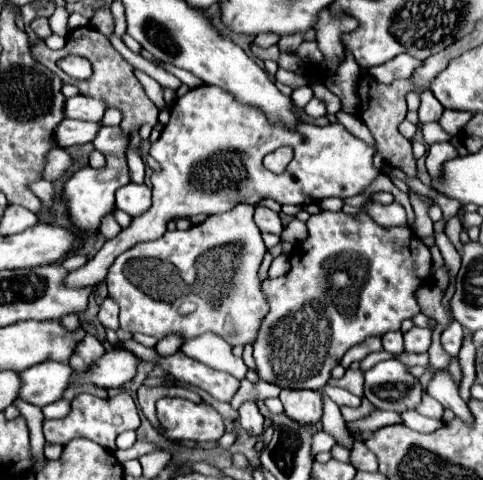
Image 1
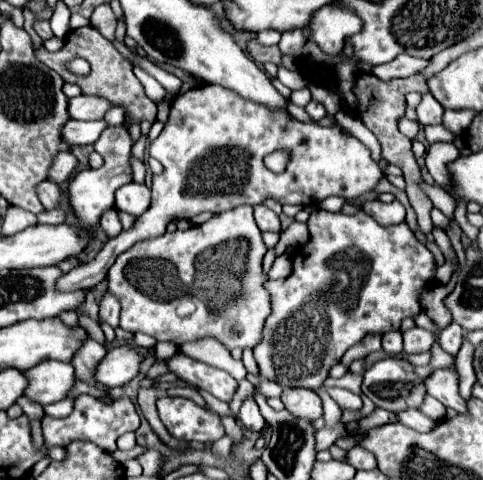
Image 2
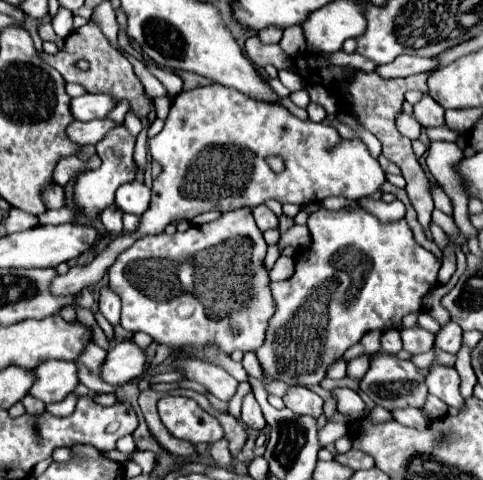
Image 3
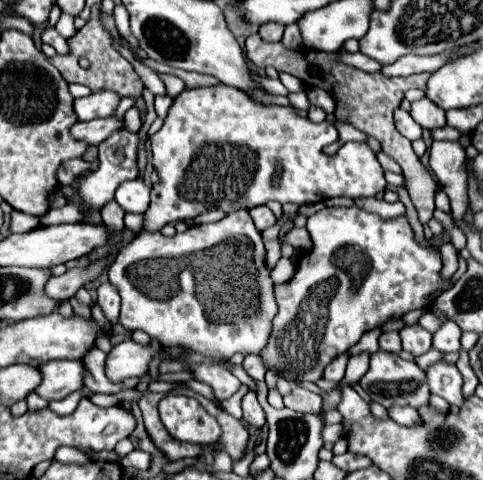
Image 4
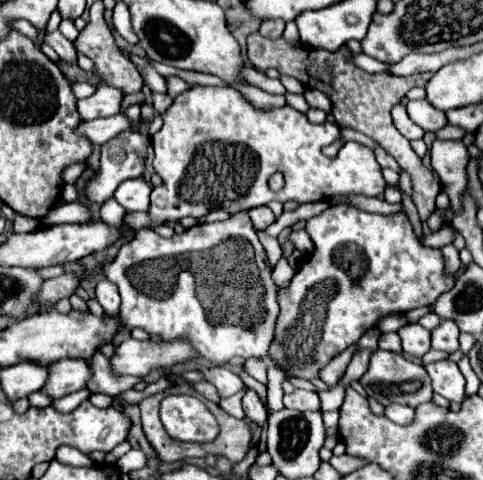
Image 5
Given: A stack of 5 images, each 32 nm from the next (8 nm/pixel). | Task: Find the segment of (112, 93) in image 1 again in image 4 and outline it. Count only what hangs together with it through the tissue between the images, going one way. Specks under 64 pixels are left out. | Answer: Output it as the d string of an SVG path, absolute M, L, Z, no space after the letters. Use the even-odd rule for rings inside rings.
M100 4L92 6L92 18L86 22L84 28L80 28L72 38L68 38L68 46L70 46L70 52L66 56L54 56L54 58L48 58L52 66L56 66L60 70L60 74L64 76L66 82L78 82L78 84L84 84L88 86L92 92L100 92L100 90L112 90L112 92L118 92L118 96L130 96L134 98L134 108L140 108L140 112L144 112L148 106L142 98L142 80L138 78L138 74L134 72L132 64L112 46L112 38L106 34L106 30L102 28L102 22L98 18L98 8ZM80 58L88 58L90 60L90 68L88 70L82 70L78 66L78 60Z

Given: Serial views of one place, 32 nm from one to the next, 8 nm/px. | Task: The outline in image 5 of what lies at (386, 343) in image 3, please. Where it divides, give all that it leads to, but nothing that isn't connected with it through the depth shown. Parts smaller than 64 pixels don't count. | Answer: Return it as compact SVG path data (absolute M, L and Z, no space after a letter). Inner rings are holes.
M390 332L390 334L382 334L382 336L380 336L380 342L378 342L378 348L380 348L380 350L402 352L402 346L400 346L400 336L398 336L396 332Z

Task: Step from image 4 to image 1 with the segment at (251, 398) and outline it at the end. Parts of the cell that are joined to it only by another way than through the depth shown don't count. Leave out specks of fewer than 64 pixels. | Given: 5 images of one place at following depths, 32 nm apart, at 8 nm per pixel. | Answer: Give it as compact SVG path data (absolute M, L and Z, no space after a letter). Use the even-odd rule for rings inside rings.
M254 402L242 404L238 414L240 414L240 418L238 418L240 428L244 428L250 436L262 436L262 432L264 432L264 426L262 426L264 416L260 414L260 410L258 410L258 406Z

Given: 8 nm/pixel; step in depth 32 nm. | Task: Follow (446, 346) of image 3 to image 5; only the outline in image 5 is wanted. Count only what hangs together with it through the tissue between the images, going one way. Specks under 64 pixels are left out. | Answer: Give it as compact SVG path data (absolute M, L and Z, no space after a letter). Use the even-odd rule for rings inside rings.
M442 320L442 324L432 332L432 348L442 352L456 352L460 348L458 344L460 330L452 320Z

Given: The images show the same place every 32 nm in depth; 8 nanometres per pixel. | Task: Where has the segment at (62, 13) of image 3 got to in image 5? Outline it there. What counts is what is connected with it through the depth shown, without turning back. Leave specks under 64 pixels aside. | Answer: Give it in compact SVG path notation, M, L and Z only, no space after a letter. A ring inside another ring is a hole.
M66 18L61 20L59 31L72 42L78 37L79 34L79 31L74 25L74 21Z

